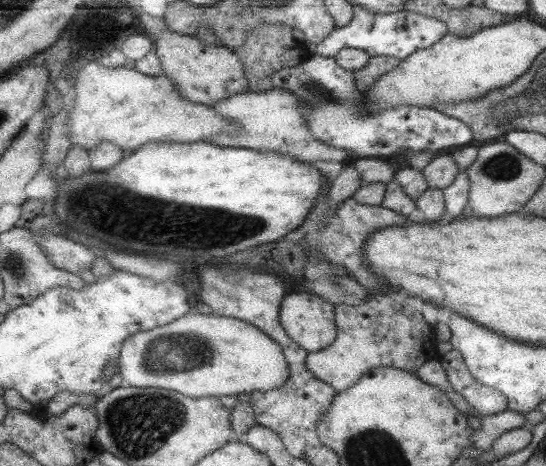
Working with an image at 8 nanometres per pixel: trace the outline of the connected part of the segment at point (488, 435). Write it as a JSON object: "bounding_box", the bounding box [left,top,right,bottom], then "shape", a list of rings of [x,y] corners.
{"bounding_box":[471,410,528,450],"shape":[[[504,410],[496,415],[483,416],[481,418],[482,428],[475,430],[471,437],[473,447],[490,450],[494,442],[507,431],[527,427],[528,423],[523,413],[512,410]]]}

